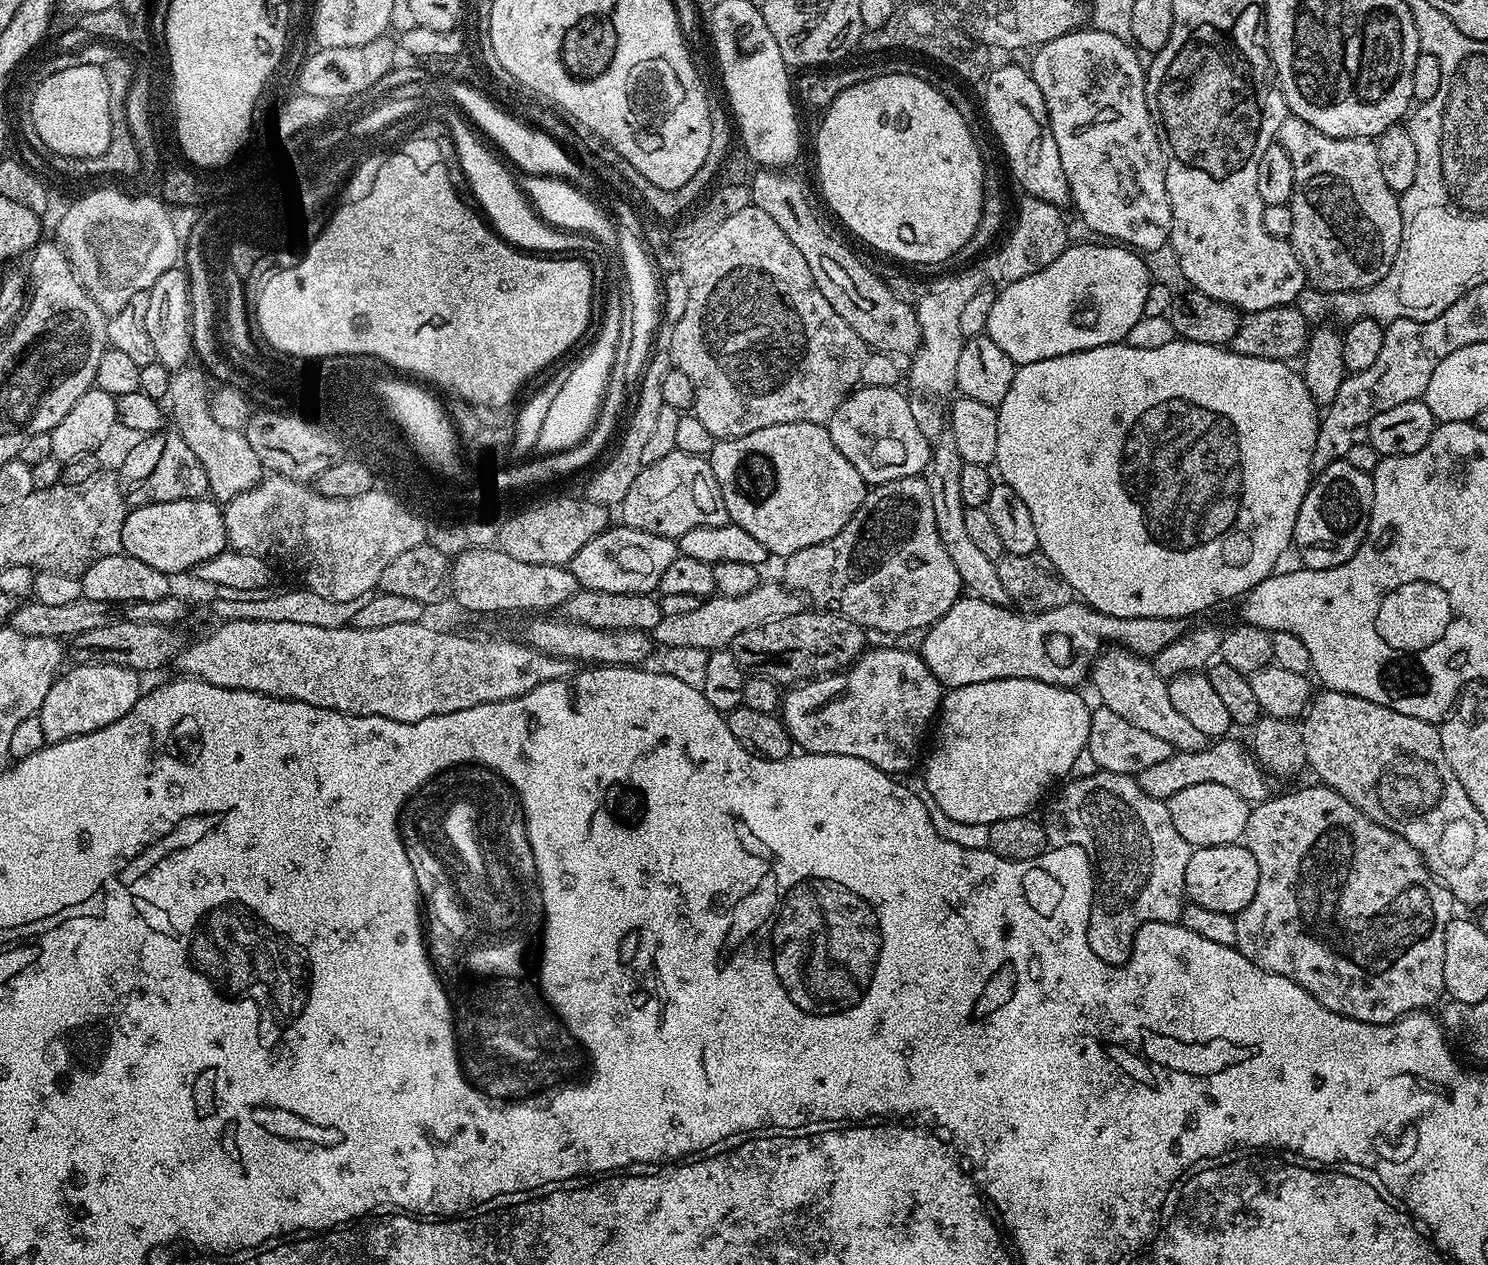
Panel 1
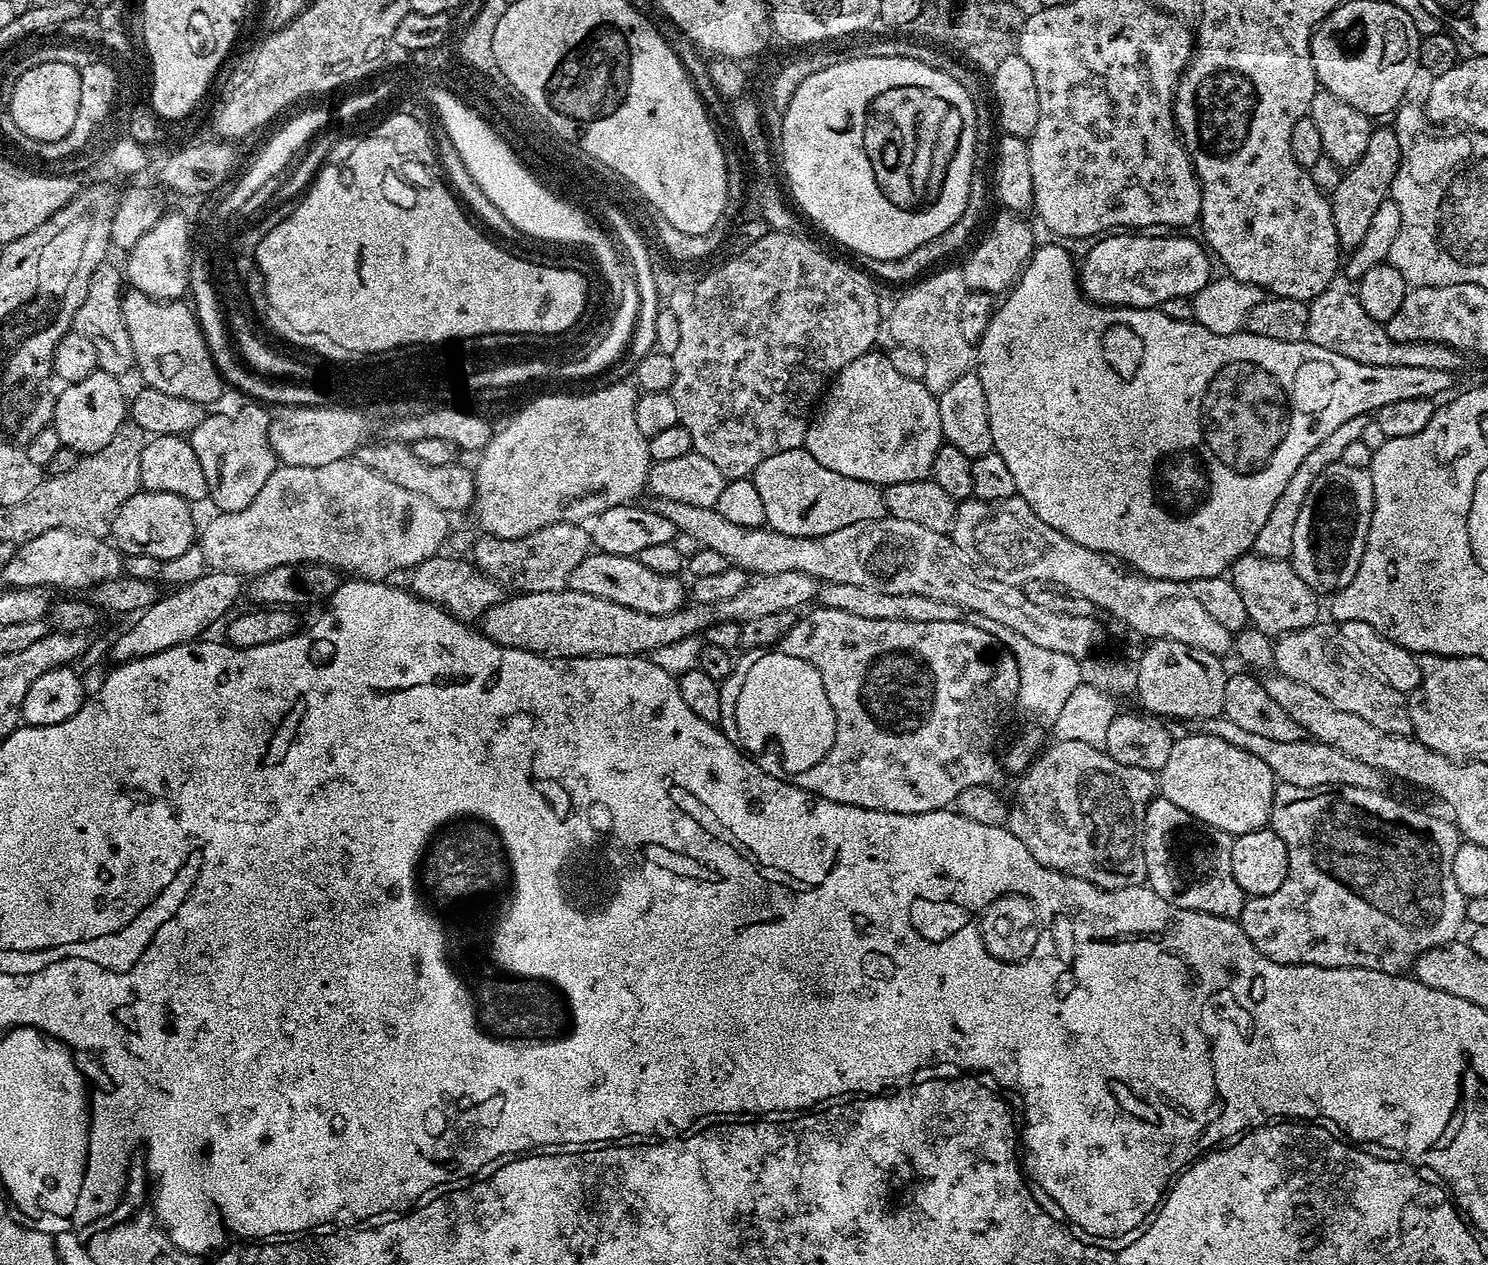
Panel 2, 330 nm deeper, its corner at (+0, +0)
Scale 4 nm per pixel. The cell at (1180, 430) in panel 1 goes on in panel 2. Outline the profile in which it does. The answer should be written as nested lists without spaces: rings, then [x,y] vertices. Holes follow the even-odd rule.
[[[1052,243],[1056,244],[1044,244],[1041,248],[1039,245],[1033,251],[1032,257],[1024,265],[1024,271],[1020,273],[1019,280],[1012,285],[1007,295],[1001,299],[1005,300],[1001,302],[1000,306],[998,304],[995,311],[991,313],[989,324],[974,348],[974,371],[976,377],[982,382],[982,390],[986,394],[986,406],[990,414],[992,447],[1002,458],[1002,462],[1006,462],[1006,467],[1010,469],[1010,474],[1014,477],[1016,495],[1021,496],[1028,503],[1030,510],[1034,514],[1038,514],[1038,518],[1042,518],[1042,522],[1046,522],[1046,526],[1054,526],[1056,532],[1066,534],[1066,538],[1078,542],[1078,546],[1086,546],[1095,552],[1103,552],[1115,558],[1119,563],[1131,568],[1132,571],[1141,572],[1144,576],[1158,578],[1159,580],[1187,582],[1198,578],[1225,575],[1239,556],[1253,551],[1252,543],[1254,538],[1258,538],[1258,530],[1262,530],[1262,526],[1266,523],[1266,518],[1270,515],[1270,508],[1274,506],[1276,501],[1276,494],[1284,489],[1286,482],[1290,482],[1290,477],[1293,476],[1294,470],[1298,470],[1302,458],[1306,458],[1306,454],[1310,454],[1310,450],[1314,450],[1314,446],[1318,446],[1318,442],[1322,442],[1322,438],[1326,438],[1333,430],[1338,430],[1338,426],[1350,422],[1350,418],[1375,414],[1382,406],[1386,406],[1390,402],[1402,402],[1405,398],[1436,400],[1440,398],[1443,392],[1449,391],[1448,393],[1451,393],[1453,391],[1452,380],[1454,380],[1454,376],[1453,373],[1446,370],[1426,370],[1426,366],[1366,366],[1366,362],[1354,362],[1354,358],[1342,358],[1342,354],[1334,354],[1334,350],[1322,350],[1322,346],[1314,346],[1308,343],[1307,339],[1280,342],[1274,338],[1255,336],[1247,330],[1238,331],[1233,336],[1223,336],[1222,334],[1214,334],[1210,330],[1206,330],[1202,325],[1193,322],[1191,319],[1175,320],[1174,317],[1167,316],[1164,310],[1160,308],[1113,308],[1106,304],[1094,304],[1080,290],[1078,268],[1074,260],[1072,264],[1071,254],[1060,245],[1063,243]]]

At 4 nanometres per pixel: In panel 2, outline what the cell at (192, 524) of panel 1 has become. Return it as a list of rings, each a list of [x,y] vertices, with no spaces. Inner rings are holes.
[[[141,490],[135,492],[118,510],[118,514],[112,520],[110,540],[121,553],[133,556],[134,554],[150,554],[150,558],[158,558],[160,561],[178,558],[178,554],[186,554],[188,548],[193,547],[198,536],[198,524],[192,521],[192,512],[189,501],[165,492],[150,492]]]

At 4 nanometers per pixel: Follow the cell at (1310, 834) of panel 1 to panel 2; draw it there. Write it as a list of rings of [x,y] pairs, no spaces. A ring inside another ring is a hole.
[[[1277,783],[1270,827],[1278,834],[1278,838],[1282,838],[1282,842],[1286,842],[1288,873],[1282,886],[1278,886],[1274,894],[1248,896],[1238,921],[1246,938],[1250,938],[1250,942],[1266,958],[1279,964],[1309,964],[1323,968],[1365,968],[1395,976],[1407,973],[1415,965],[1416,959],[1426,950],[1453,943],[1459,937],[1456,935],[1459,934],[1460,927],[1466,924],[1466,897],[1462,894],[1462,890],[1458,890],[1458,882],[1454,882],[1454,854],[1462,842],[1460,831],[1451,819],[1443,820],[1440,816],[1431,816],[1420,808],[1411,808],[1410,805],[1403,804],[1392,796],[1383,796],[1374,789],[1376,788],[1372,786],[1355,788],[1341,784],[1336,788],[1326,786],[1311,788]]]

